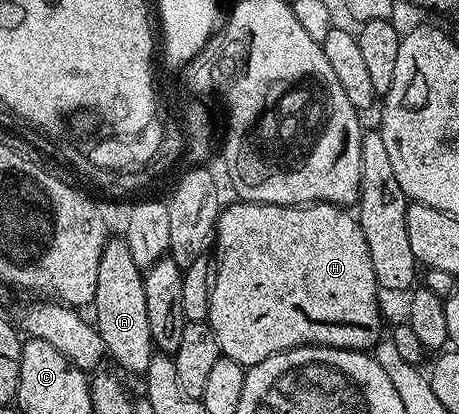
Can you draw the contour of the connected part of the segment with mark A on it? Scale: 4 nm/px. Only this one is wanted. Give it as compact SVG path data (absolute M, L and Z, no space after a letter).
M111 236L100 255L100 268L96 271L96 295L92 309L98 312L96 326L103 339L109 360L118 361L122 369L145 374L148 363L156 356L152 331L148 331L148 303L142 282L144 271L132 259L128 243L121 236Z

